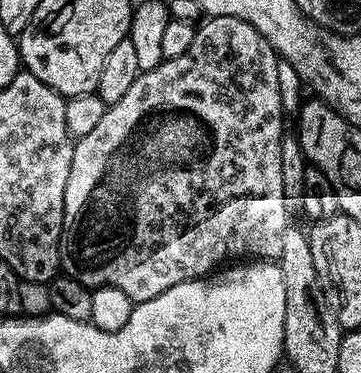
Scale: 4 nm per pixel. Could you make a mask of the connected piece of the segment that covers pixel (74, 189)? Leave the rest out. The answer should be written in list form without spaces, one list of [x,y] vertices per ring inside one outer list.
[[[213,16],[205,19],[197,27],[194,43],[190,45],[190,50],[186,50],[186,54],[179,58],[164,59],[154,70],[141,72],[136,77],[134,86],[126,90],[123,98],[107,105],[102,114],[102,122],[98,122],[98,126],[94,126],[90,134],[79,137],[72,150],[70,178],[66,178],[64,217],[60,235],[60,267],[63,275],[74,278],[91,289],[114,286],[117,290],[130,294],[132,301],[139,302],[158,298],[162,290],[170,290],[170,286],[178,286],[178,282],[199,280],[215,273],[221,266],[239,261],[241,258],[279,261],[282,254],[282,237],[290,226],[290,200],[284,196],[282,182],[280,142],[286,135],[286,113],[278,90],[280,63],[270,42],[266,42],[266,38],[262,38],[262,34],[258,34],[258,30],[250,26],[250,22],[229,16]]]

